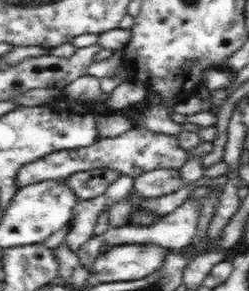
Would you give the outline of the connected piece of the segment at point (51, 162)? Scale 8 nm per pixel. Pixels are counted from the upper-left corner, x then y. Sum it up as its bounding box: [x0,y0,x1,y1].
[16,125,187,188]

